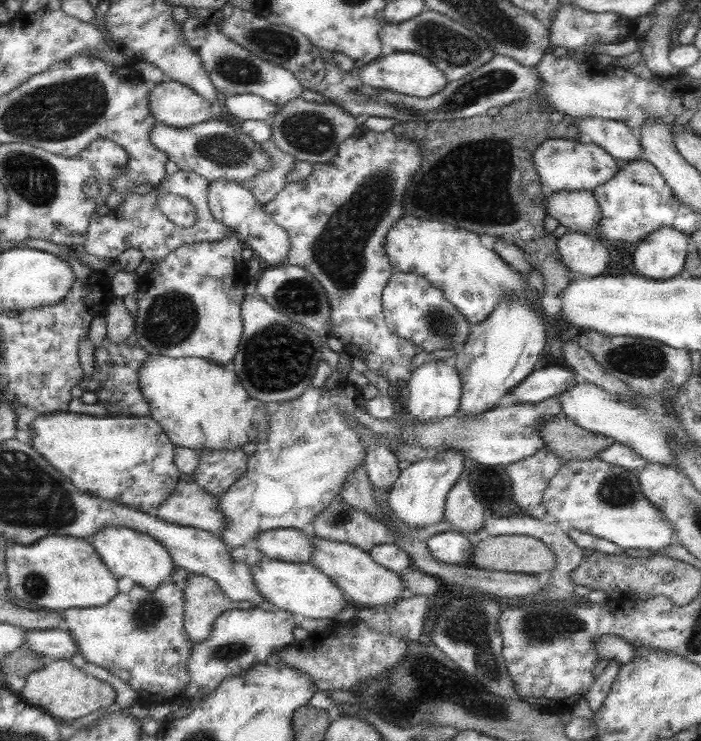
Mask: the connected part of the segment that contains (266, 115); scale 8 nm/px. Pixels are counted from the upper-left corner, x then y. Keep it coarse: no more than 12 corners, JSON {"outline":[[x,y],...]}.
{"outline":[[253,94],[225,98],[225,112],[243,120],[277,116],[277,106]]}

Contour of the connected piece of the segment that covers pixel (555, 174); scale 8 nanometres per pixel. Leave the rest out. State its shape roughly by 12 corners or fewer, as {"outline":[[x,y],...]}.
{"outline":[[545,140],[531,156],[545,196],[617,174],[597,144]]}

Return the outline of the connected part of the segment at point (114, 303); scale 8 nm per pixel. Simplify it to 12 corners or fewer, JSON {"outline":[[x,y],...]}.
{"outline":[[113,298],[105,316],[107,340],[121,344],[133,336],[135,322]]}

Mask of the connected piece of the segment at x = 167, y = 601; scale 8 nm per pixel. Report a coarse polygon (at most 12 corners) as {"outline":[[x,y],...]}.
{"outline":[[133,586],[63,610],[85,662],[183,698],[183,590]]}

